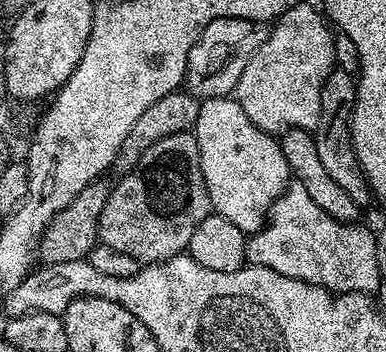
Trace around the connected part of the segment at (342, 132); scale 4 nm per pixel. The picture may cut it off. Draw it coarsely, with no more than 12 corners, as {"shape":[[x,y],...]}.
{"shape":[[333,69],[312,134],[330,180],[364,208],[352,147],[355,77]]}

